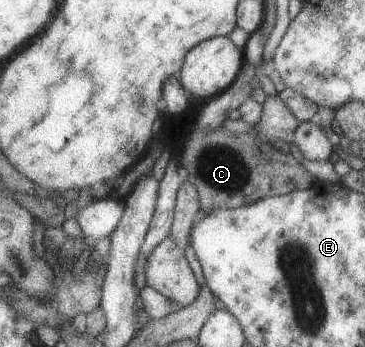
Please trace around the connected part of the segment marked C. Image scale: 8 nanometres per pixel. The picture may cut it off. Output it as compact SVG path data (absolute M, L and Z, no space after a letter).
M276 95L275 97L266 96L259 121L252 125L248 132L236 134L223 126L219 126L218 129L194 128L182 149L182 172L184 178L192 183L198 193L200 209L209 211L213 208L238 208L269 196L282 196L295 190L303 190L315 183L315 177L295 158L292 158L283 147L279 150L270 145L272 140L278 141L282 145L291 142L298 122L298 119Z

